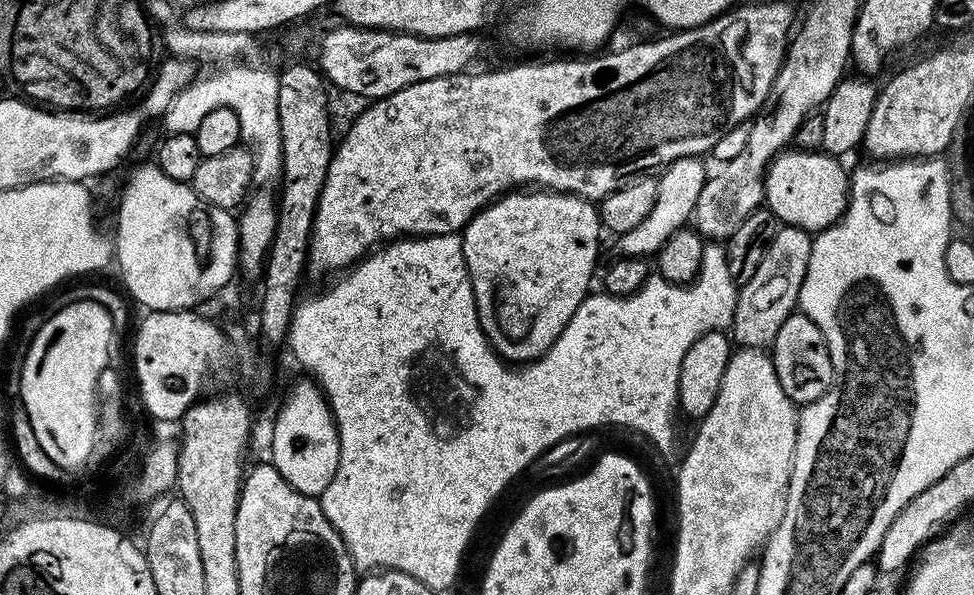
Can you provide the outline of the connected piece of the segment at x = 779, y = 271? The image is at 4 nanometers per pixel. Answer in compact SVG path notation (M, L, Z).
M793 224L777 227L770 246L766 246L766 254L762 254L758 271L750 277L750 282L739 285L730 332L734 340L736 335L735 343L741 349L767 349L774 338L778 338L778 329L782 327L782 322L786 322L786 318L797 311L802 282L806 278L806 266L810 266L813 239L813 233Z

